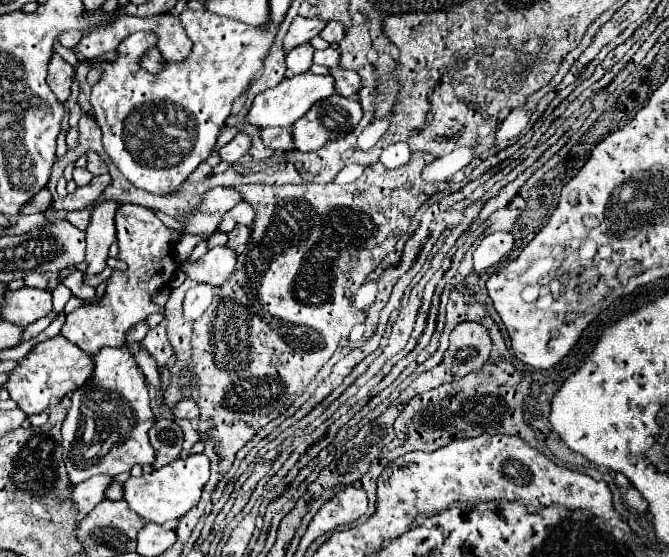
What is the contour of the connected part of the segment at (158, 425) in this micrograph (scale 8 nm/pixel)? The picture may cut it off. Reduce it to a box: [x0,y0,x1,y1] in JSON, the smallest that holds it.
[149,419,183,469]

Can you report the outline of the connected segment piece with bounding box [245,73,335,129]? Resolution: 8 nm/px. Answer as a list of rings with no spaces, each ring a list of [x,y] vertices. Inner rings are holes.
[[[313,73],[293,75],[289,79],[283,79],[277,87],[259,93],[253,99],[253,105],[251,105],[245,121],[253,127],[259,127],[259,129],[265,129],[265,127],[291,127],[295,123],[295,119],[305,115],[307,109],[313,103],[317,103],[319,99],[331,97],[333,93],[335,93],[335,87],[333,87],[331,75],[325,75],[325,77],[323,75],[313,75]]]

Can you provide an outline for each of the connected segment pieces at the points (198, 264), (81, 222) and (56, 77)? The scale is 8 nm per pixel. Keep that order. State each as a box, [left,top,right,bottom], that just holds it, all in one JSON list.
[[181,247,237,285],[65,209,91,231],[47,55,73,103]]

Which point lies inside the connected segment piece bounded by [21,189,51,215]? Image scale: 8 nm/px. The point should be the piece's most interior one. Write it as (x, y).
(39, 203)

